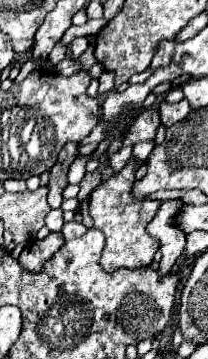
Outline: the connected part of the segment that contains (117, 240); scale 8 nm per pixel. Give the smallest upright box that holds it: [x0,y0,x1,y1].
[90,159,160,273]

